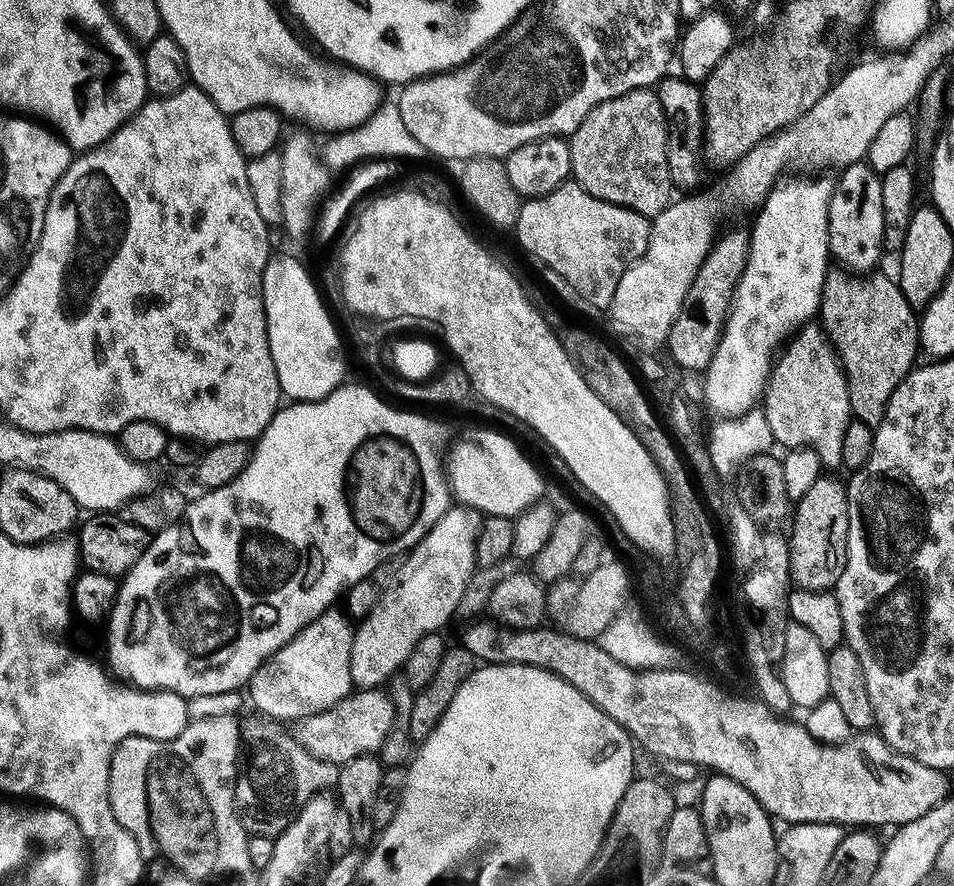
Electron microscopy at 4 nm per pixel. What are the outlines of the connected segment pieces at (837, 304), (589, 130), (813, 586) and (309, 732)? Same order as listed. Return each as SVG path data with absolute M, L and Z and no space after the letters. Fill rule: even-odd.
M829 269L818 313L847 378L852 415L873 430L886 414L890 394L915 367L921 349L917 311L907 302L899 283L880 271L857 274Z
M652 88L630 90L594 106L594 110L582 118L582 126L572 132L567 144L571 179L594 194L594 198L602 198L649 218L672 203L674 185L670 178L670 162L666 162L668 119Z
M821 474L814 486L795 501L794 511L790 516L792 534L787 537L789 546L789 570L791 583L797 589L806 591L827 592L835 589L842 578L842 570L846 570L846 538L848 537L848 490L845 481L835 480L835 475Z
M383 687L365 688L353 691L334 706L299 721L295 725L294 735L298 743L314 754L314 758L344 765L359 756L379 753L394 721L394 702L389 693Z

